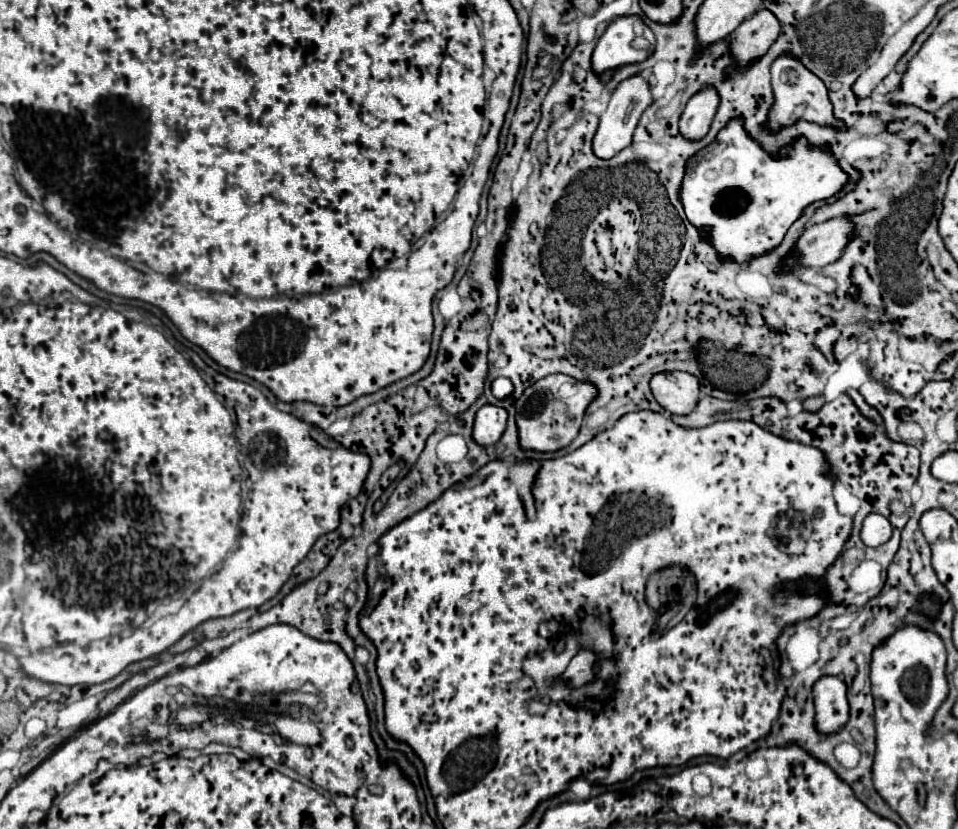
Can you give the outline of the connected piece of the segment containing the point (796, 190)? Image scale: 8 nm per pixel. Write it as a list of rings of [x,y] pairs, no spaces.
[[[736,118],[728,122],[712,146],[690,160],[680,198],[694,226],[712,226],[708,236],[724,260],[748,262],[750,256],[762,256],[776,248],[808,204],[834,196],[846,180],[848,176],[830,152],[814,148],[804,138],[786,146],[780,160],[770,158],[746,134],[742,118]]]

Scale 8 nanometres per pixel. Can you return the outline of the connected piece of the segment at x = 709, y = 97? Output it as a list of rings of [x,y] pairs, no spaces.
[[[706,88],[694,94],[680,116],[680,134],[690,142],[702,140],[710,130],[718,102],[720,98],[714,88]]]

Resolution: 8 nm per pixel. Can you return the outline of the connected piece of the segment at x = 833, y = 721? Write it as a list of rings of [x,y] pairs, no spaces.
[[[822,676],[814,684],[816,730],[822,734],[836,734],[848,722],[846,684],[836,676]]]

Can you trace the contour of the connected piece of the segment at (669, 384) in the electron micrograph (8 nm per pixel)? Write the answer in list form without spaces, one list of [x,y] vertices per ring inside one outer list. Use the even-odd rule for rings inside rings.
[[[660,372],[650,380],[656,402],[670,414],[690,414],[700,400],[698,378],[688,372]]]

